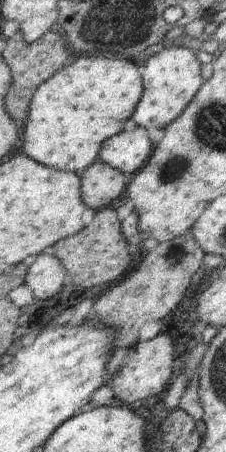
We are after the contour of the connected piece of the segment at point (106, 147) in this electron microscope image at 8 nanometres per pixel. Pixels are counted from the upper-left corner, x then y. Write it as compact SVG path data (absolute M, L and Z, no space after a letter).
M137 126L133 131L123 131L107 139L101 145L98 157L123 174L133 173L148 161L153 146L146 129Z

